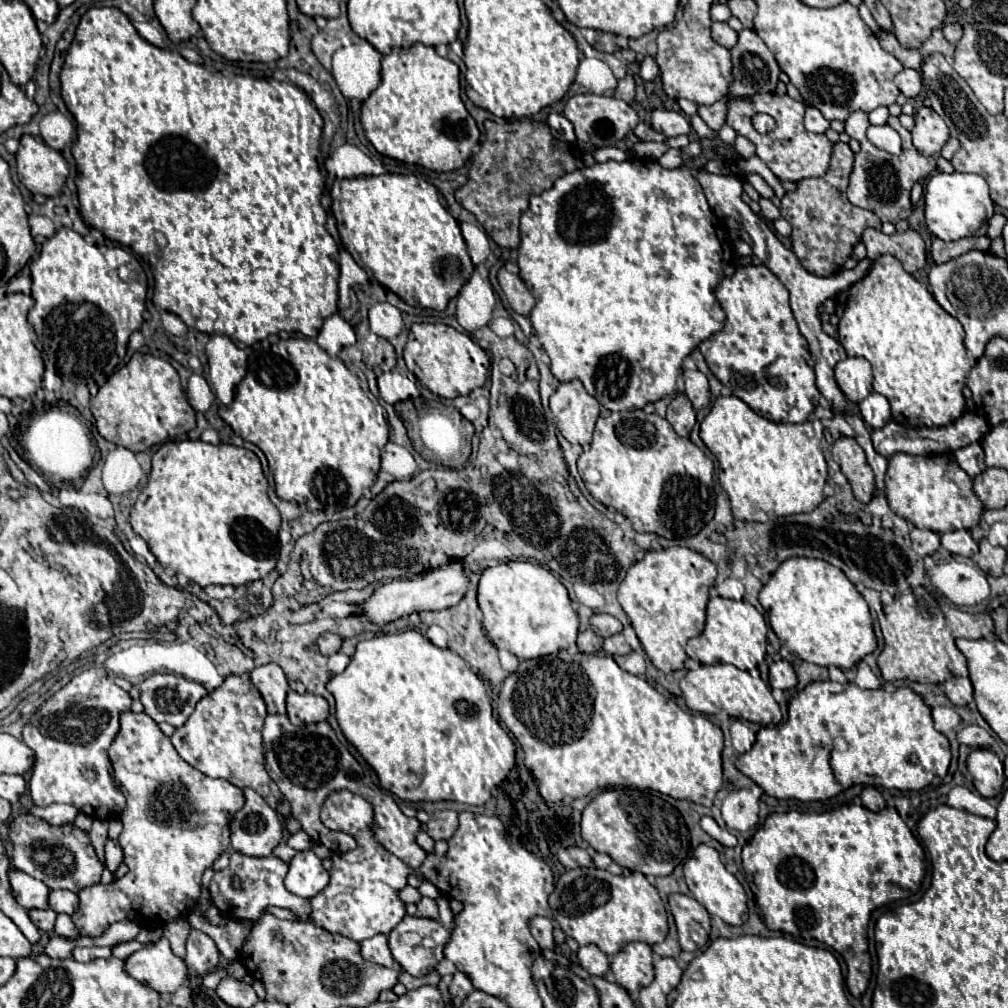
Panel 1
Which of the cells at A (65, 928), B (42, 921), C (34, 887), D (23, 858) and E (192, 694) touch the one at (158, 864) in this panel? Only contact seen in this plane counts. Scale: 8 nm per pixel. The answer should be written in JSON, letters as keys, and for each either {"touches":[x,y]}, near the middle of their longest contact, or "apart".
{"A":{"touches":[76,925]},"B":"apart","C":"apart","D":{"touches":[89,886]},"E":{"touches":[150,717]}}

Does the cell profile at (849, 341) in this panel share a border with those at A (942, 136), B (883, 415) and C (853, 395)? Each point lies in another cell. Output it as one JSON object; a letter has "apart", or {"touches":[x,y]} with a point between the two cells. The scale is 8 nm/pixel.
{"A":"apart","B":{"touches":[887,401]},"C":{"touches":[869,363]}}

